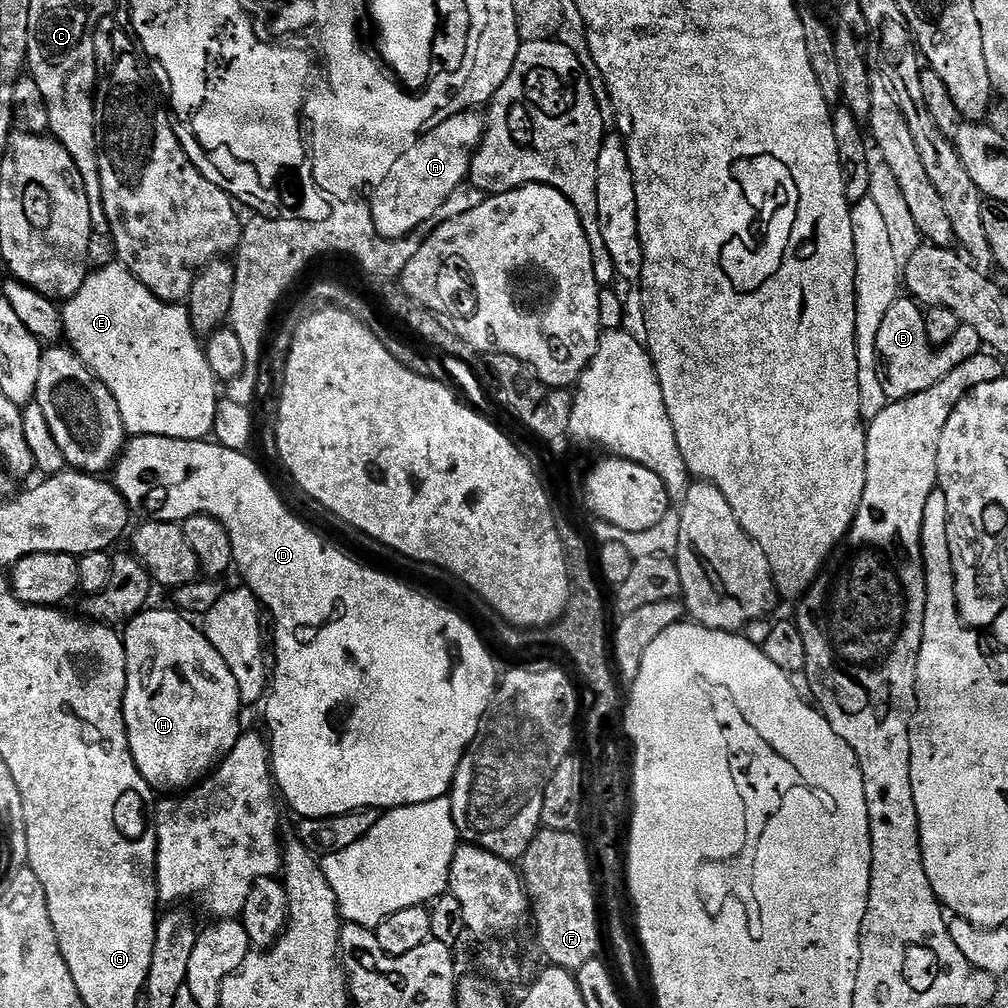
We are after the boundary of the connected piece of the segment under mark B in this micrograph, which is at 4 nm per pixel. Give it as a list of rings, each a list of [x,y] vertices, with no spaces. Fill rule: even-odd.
[[[898,298],[894,306],[886,314],[882,327],[878,329],[876,355],[880,370],[882,390],[886,390],[889,401],[910,398],[914,394],[922,394],[922,390],[930,390],[937,382],[942,382],[954,366],[962,366],[969,358],[974,358],[982,350],[982,342],[978,338],[978,330],[974,326],[961,324],[958,334],[950,338],[950,342],[934,345],[926,336],[925,309],[911,298]]]

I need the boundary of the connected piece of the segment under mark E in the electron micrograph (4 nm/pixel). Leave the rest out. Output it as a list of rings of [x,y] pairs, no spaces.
[[[119,262],[108,264],[105,268],[100,268],[97,272],[89,271],[84,277],[84,285],[71,298],[63,301],[62,311],[64,313],[64,335],[67,347],[75,352],[76,356],[85,366],[93,372],[102,383],[108,387],[110,394],[114,394],[114,402],[118,402],[118,410],[122,410],[122,420],[124,428],[132,436],[161,436],[162,438],[178,438],[179,440],[202,440],[213,435],[212,427],[216,421],[216,406],[218,395],[216,387],[218,381],[214,370],[210,370],[210,362],[204,353],[204,344],[201,337],[196,335],[194,326],[190,322],[190,314],[183,303],[167,304],[162,298],[155,296],[129,268],[125,268]]]

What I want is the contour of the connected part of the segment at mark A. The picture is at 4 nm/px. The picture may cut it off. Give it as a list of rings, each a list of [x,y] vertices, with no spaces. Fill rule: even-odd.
[[[476,110],[460,112],[429,127],[417,144],[395,162],[385,180],[375,185],[373,192],[376,193],[372,192],[370,196],[372,221],[382,238],[402,240],[411,237],[427,220],[435,221],[449,198],[457,195],[459,188],[456,187],[469,179],[472,156],[484,139],[486,120],[478,113]]]

